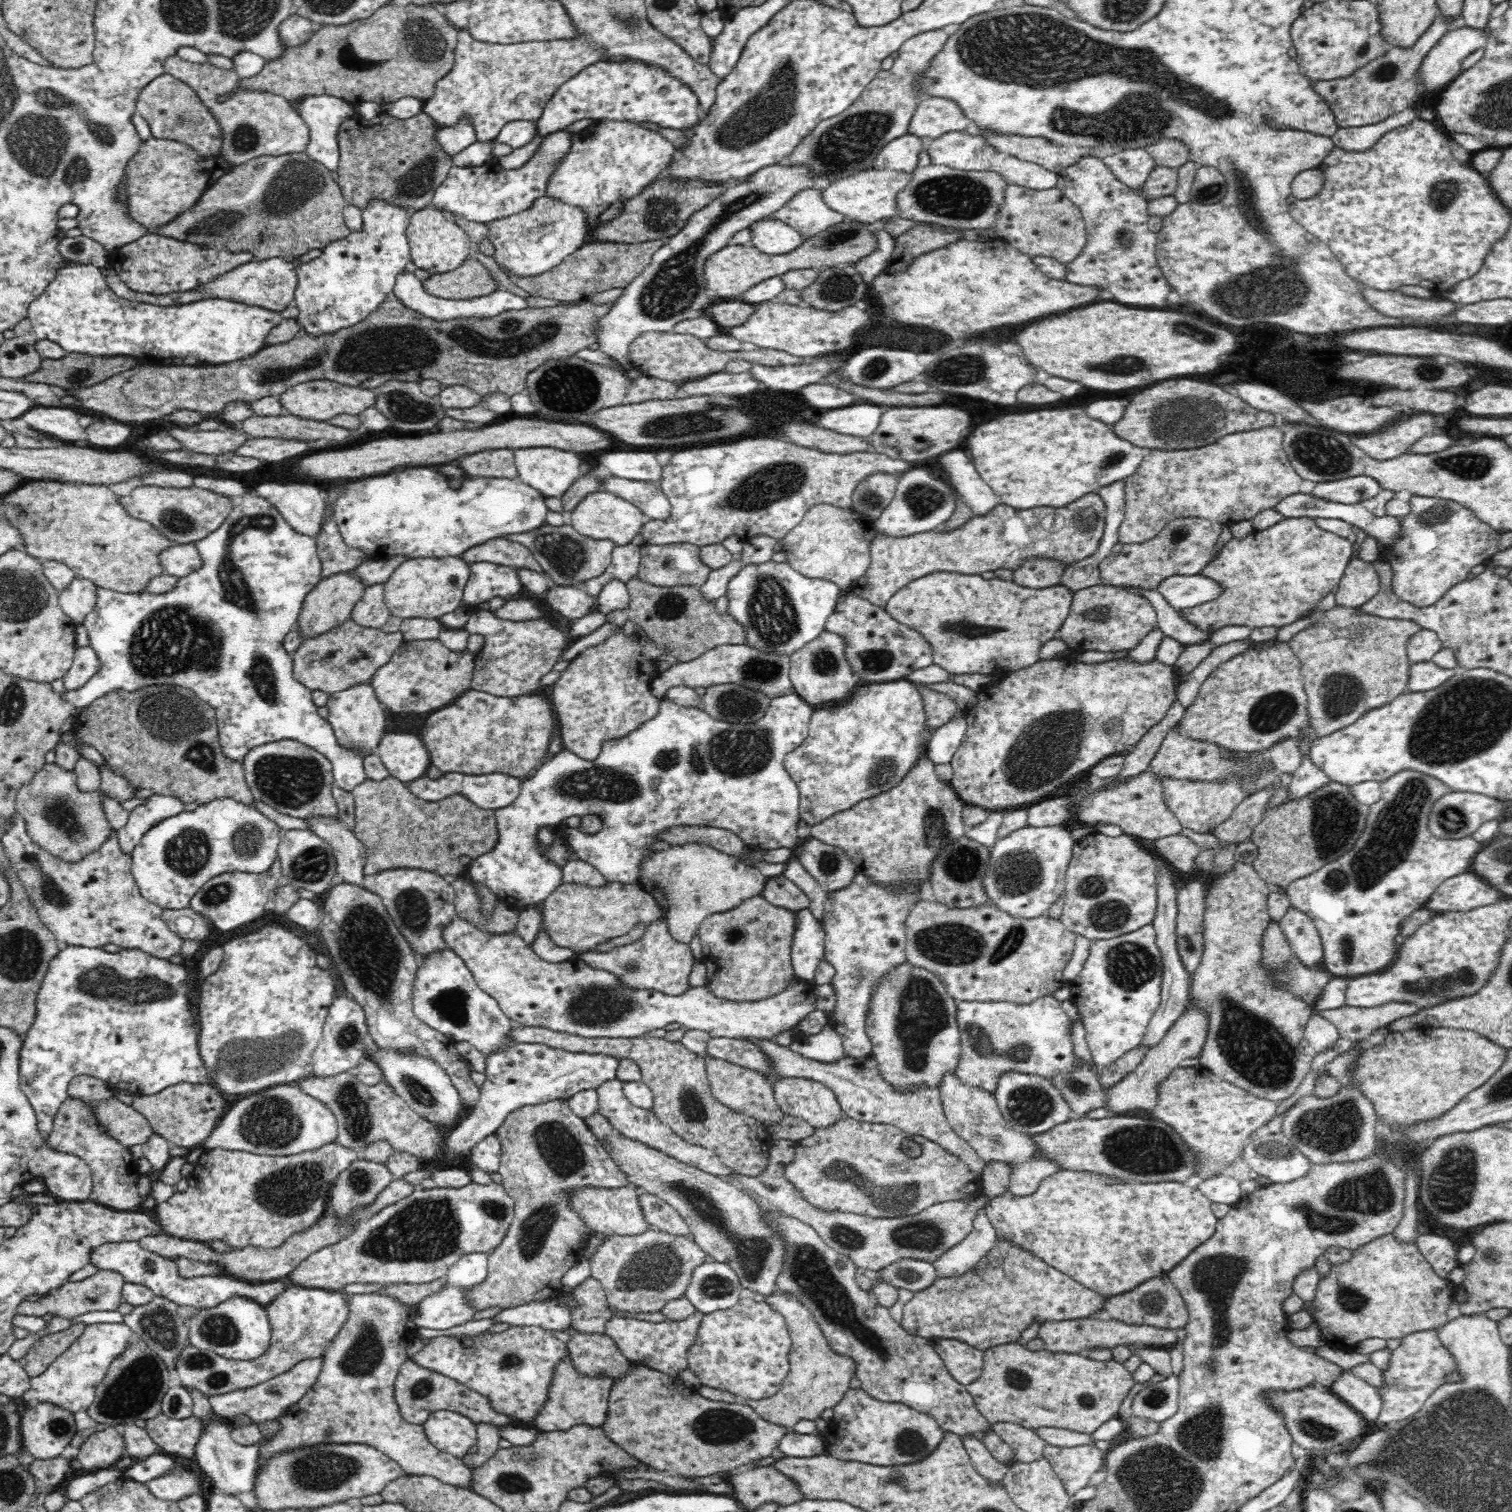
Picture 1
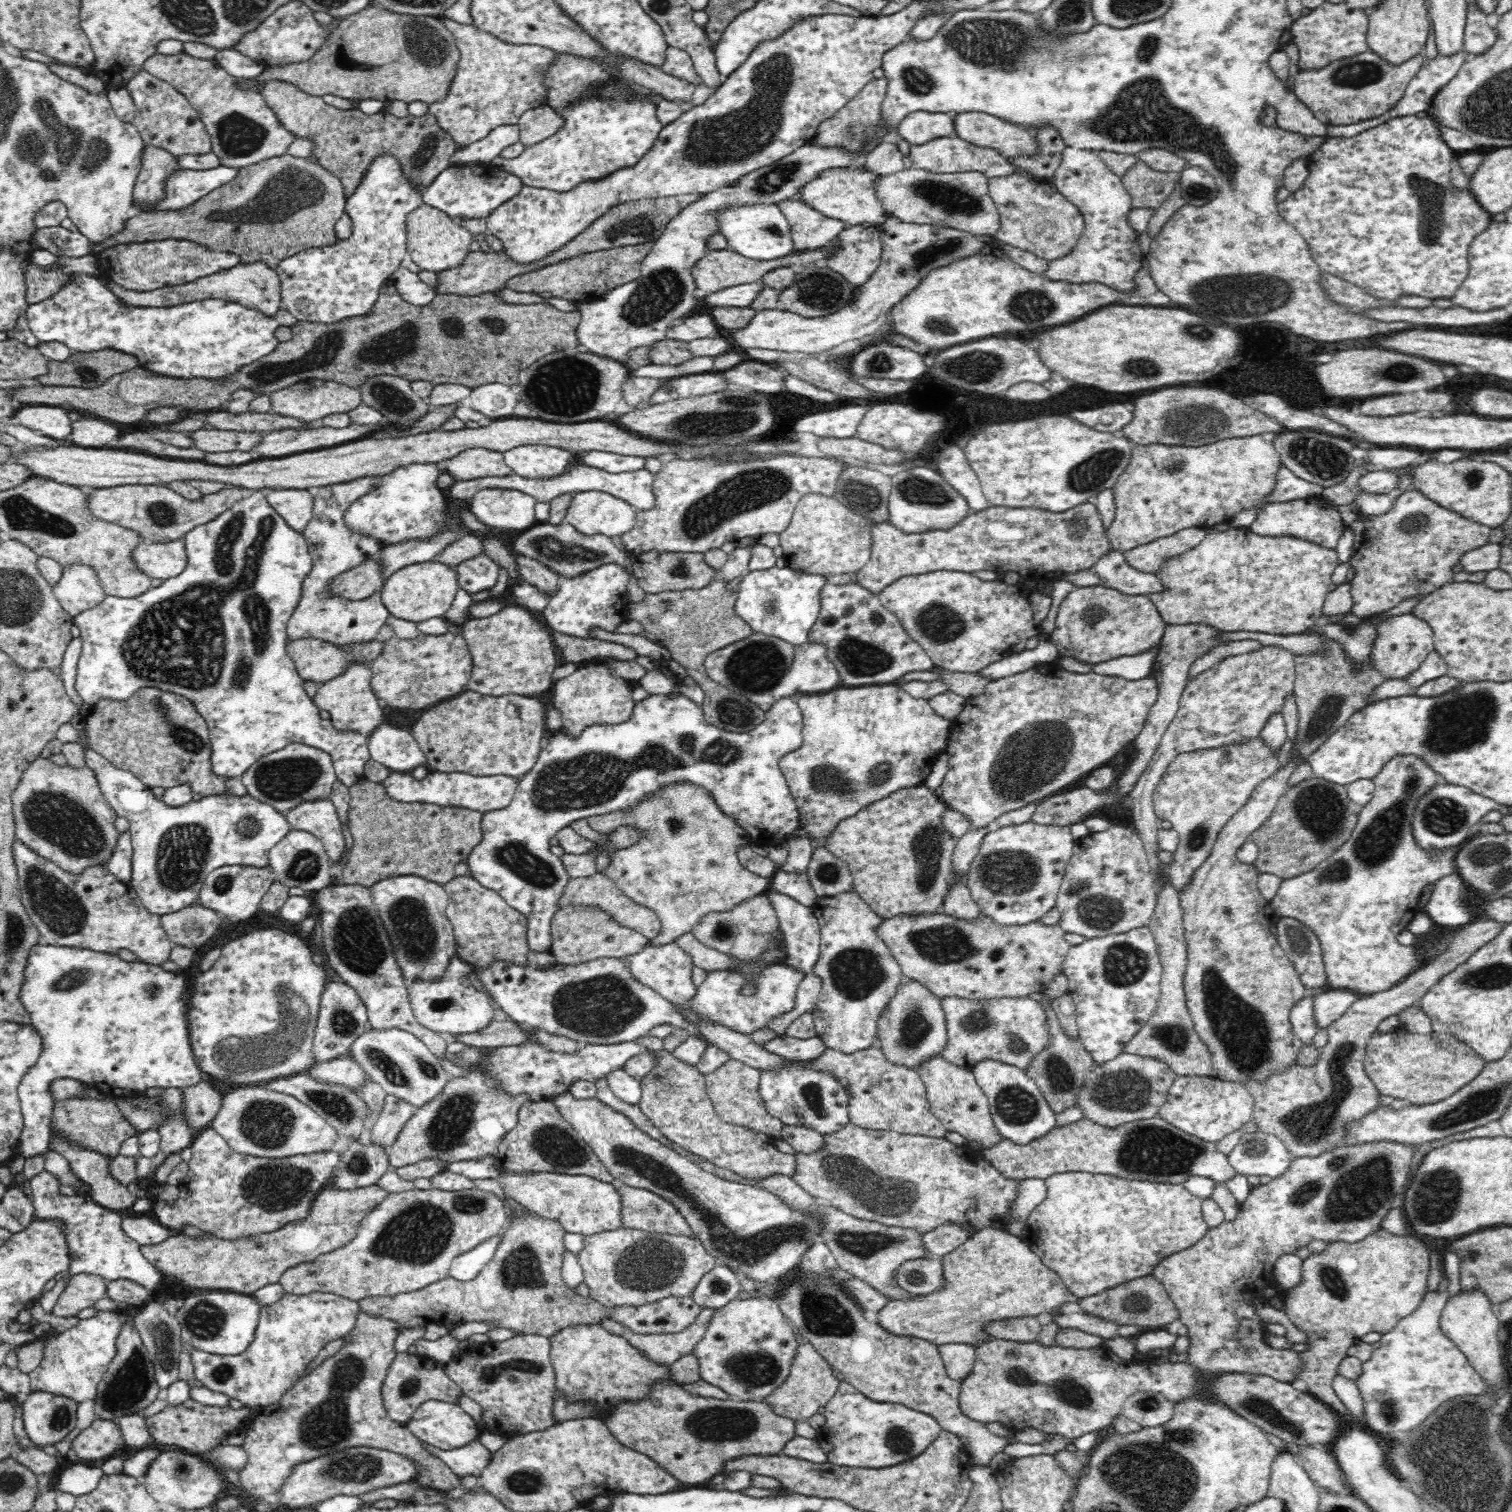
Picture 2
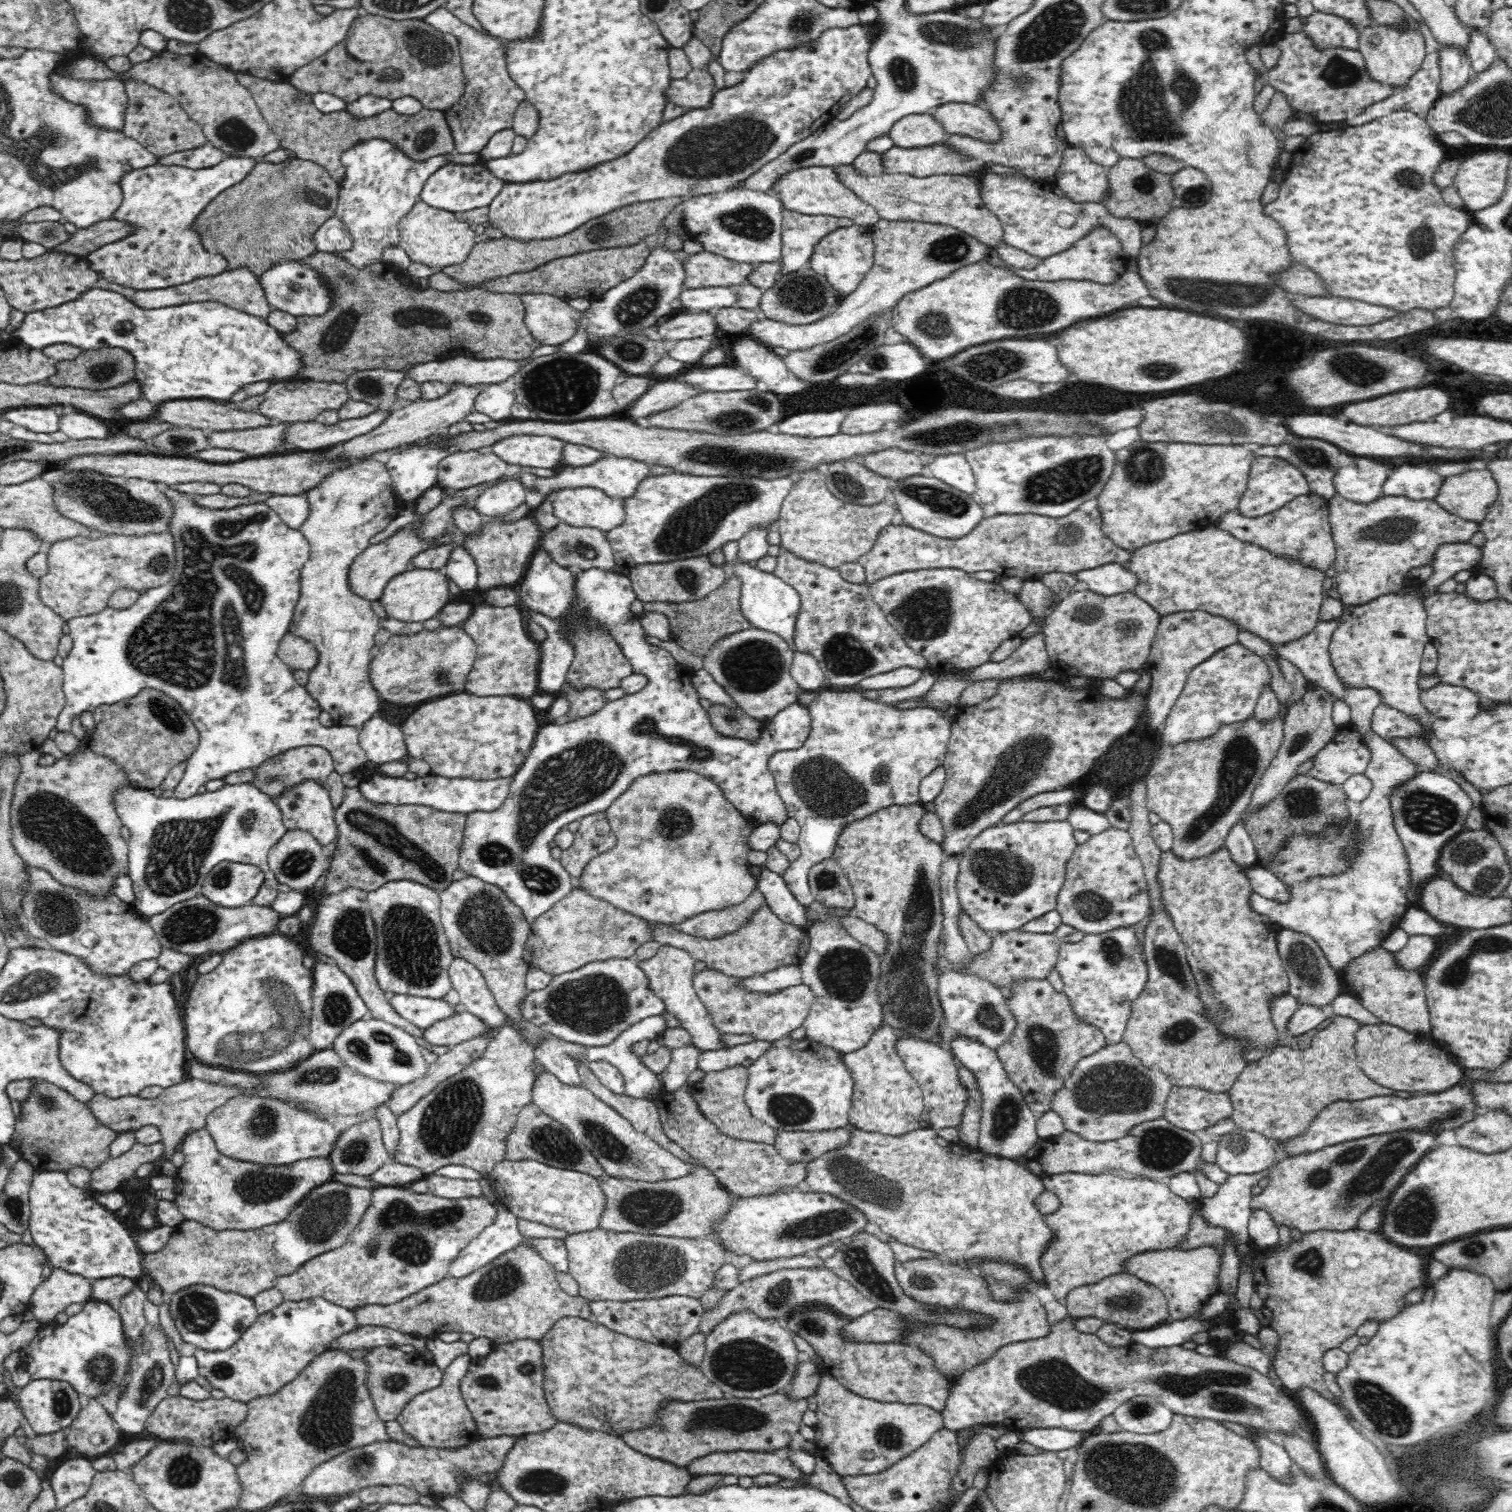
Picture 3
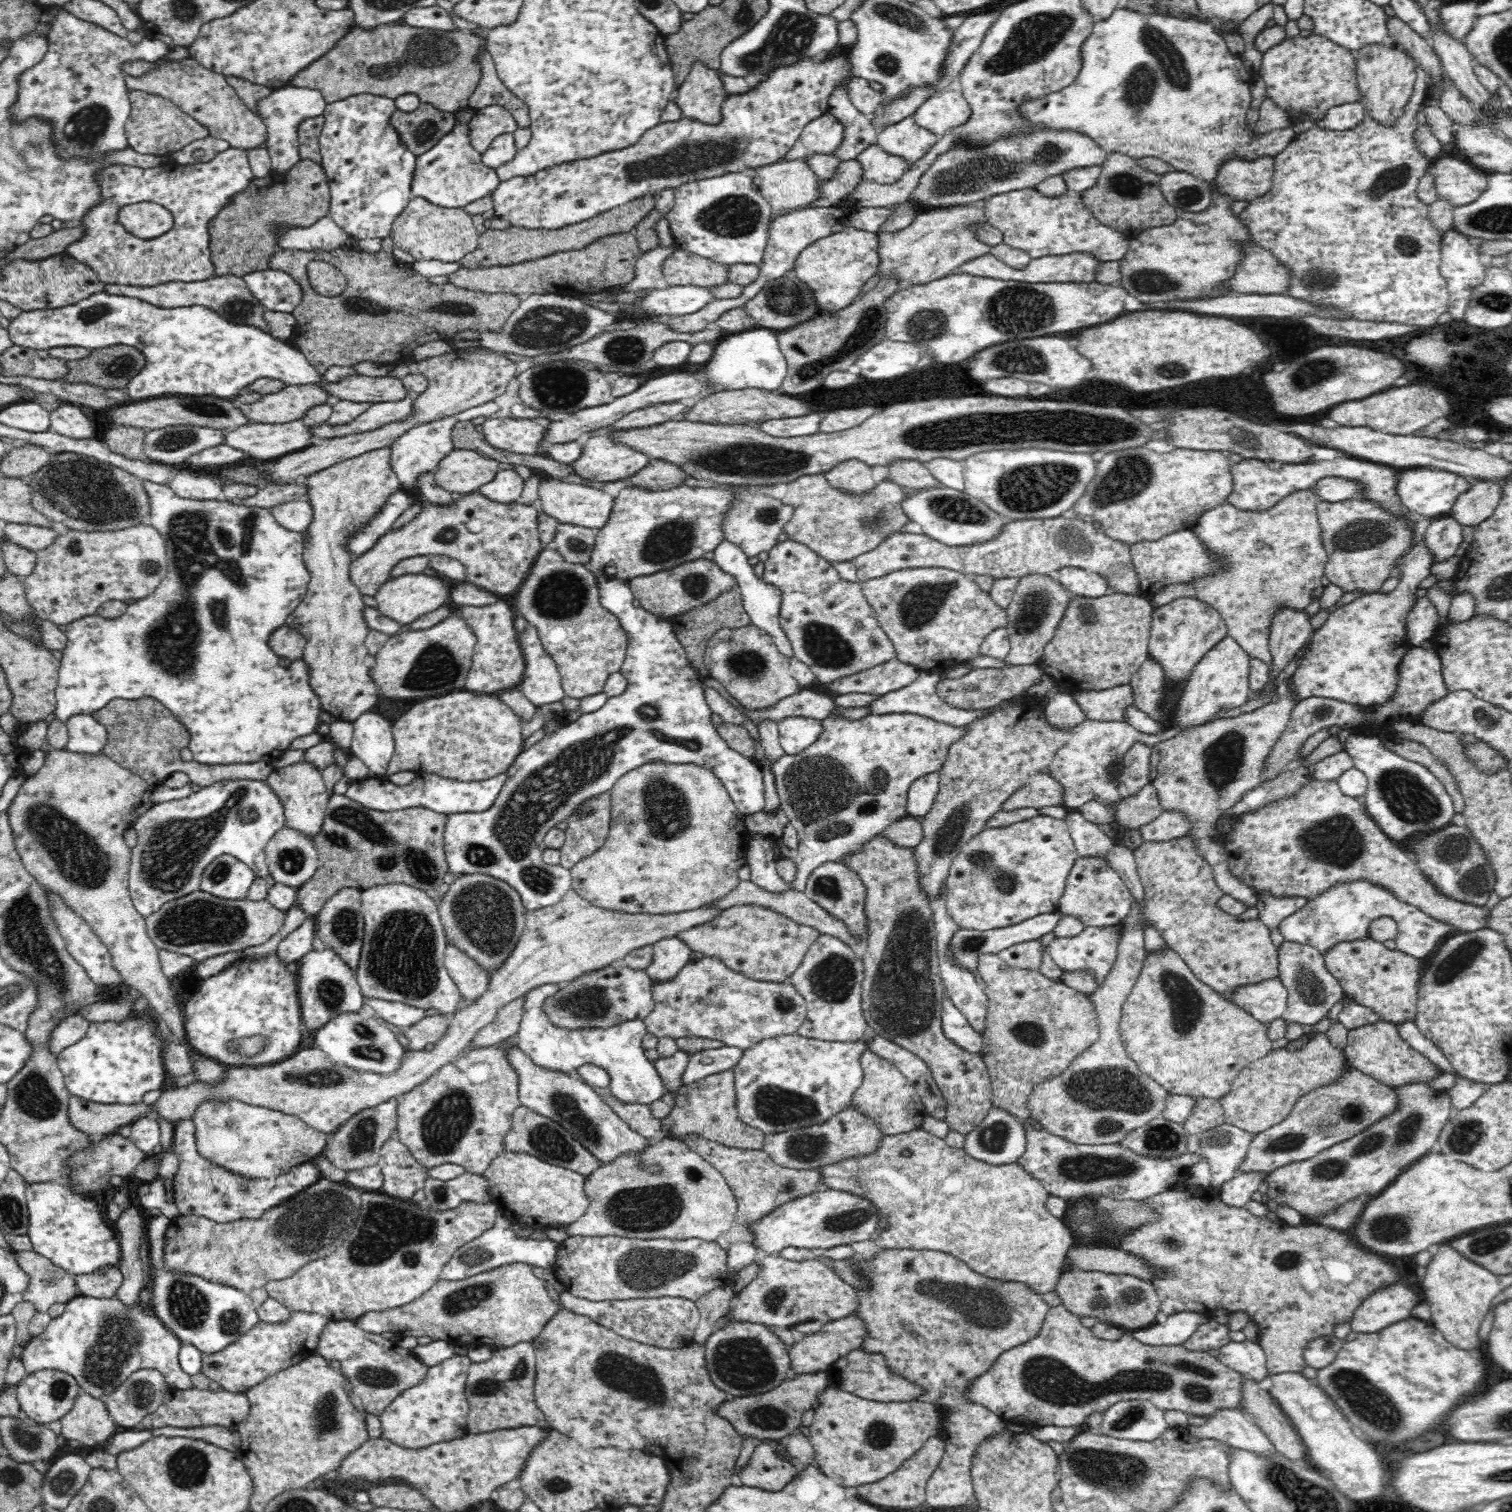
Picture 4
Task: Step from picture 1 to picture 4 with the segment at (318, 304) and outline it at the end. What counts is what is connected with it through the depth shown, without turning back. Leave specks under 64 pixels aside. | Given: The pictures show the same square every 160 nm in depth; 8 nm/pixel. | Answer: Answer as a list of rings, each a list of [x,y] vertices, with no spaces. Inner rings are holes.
[[[356,94],[328,103],[319,136],[321,165],[329,180],[329,217],[354,240],[386,238],[392,225],[408,206],[417,155],[400,143],[388,123],[397,110],[395,100],[382,95]],[[268,268],[252,271],[243,279],[250,292],[268,310],[292,313],[302,302],[302,287],[283,270]]]

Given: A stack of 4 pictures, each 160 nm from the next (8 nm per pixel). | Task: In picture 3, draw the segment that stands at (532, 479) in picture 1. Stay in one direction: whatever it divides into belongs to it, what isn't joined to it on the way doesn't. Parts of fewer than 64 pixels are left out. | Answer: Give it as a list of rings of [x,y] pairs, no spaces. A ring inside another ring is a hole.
[[[516,435],[494,443],[491,452],[508,465],[553,469],[564,459],[564,441],[546,435]]]

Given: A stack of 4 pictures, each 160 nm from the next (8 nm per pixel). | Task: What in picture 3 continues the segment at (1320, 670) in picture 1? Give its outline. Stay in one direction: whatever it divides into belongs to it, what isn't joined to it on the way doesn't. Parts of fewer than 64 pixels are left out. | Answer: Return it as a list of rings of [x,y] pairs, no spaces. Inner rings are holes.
[[[1309,686],[1300,700],[1291,704],[1284,713],[1283,741],[1277,750],[1276,756],[1271,760],[1270,766],[1264,771],[1258,786],[1253,790],[1250,804],[1246,806],[1244,814],[1240,816],[1240,823],[1245,824],[1247,818],[1266,805],[1269,805],[1281,792],[1282,789],[1296,776],[1300,764],[1314,758],[1324,746],[1337,734],[1332,707],[1336,698],[1333,694],[1317,686]],[[1225,842],[1216,852],[1192,860],[1180,859],[1171,850],[1163,852],[1157,880],[1161,882],[1165,909],[1184,942],[1187,962],[1194,975],[1208,1023],[1216,1025],[1222,1035],[1238,1041],[1240,1056],[1247,1065],[1256,1064],[1260,1058],[1280,1047],[1279,1030],[1271,1015],[1272,1002],[1290,994],[1288,973],[1277,948],[1277,926],[1270,918],[1251,908],[1250,895],[1255,890],[1245,868],[1232,860]]]

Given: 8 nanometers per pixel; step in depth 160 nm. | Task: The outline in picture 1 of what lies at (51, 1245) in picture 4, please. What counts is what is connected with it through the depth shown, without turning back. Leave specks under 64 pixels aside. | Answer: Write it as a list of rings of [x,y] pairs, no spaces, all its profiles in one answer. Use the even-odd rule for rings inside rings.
[[[138,1241],[103,1244],[91,1252],[91,1263],[104,1270],[115,1270],[124,1277],[126,1283],[146,1286],[154,1294],[171,1300],[178,1306],[195,1306],[200,1310],[212,1308],[232,1297],[246,1297],[267,1306],[276,1300],[285,1289],[280,1281],[250,1282],[249,1280],[236,1279],[228,1274],[186,1278],[180,1276],[178,1263],[175,1259],[144,1250]]]

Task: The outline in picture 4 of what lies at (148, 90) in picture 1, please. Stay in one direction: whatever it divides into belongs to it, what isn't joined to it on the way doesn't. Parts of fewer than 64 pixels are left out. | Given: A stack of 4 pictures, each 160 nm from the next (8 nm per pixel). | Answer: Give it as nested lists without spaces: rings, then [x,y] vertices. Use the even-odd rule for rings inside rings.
[[[142,90],[129,91],[131,114],[125,122],[129,146],[140,154],[164,156],[182,150],[187,144],[206,138],[208,129],[175,106],[168,98]]]

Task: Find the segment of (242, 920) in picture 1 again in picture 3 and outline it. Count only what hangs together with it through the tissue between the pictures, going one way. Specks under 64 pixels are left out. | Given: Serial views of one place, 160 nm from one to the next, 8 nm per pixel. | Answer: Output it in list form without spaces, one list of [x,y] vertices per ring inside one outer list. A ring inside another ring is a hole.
[[[219,862],[203,880],[201,895],[224,908],[251,904],[264,882],[264,871],[237,862]]]

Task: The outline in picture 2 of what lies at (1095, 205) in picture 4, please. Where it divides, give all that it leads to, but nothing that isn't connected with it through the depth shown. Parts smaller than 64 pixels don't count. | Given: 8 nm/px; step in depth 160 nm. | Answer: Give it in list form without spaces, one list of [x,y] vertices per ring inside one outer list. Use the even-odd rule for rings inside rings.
[[[1139,160],[1121,179],[1135,209],[1158,208],[1180,178],[1177,172],[1160,172]]]

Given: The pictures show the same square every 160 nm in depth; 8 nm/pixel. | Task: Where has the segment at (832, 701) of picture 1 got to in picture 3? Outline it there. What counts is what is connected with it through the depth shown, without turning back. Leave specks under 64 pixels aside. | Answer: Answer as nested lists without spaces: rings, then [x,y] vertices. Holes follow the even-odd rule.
[[[795,651],[791,664],[791,675],[804,691],[816,692],[822,686],[829,686],[818,660],[807,652]]]

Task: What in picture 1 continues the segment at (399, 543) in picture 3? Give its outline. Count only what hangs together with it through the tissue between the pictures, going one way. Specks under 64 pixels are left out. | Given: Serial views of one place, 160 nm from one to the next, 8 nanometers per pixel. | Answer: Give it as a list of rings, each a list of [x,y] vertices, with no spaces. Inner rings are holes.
[[[344,571],[324,577],[314,590],[304,598],[302,608],[299,610],[295,629],[302,635],[302,642],[342,626],[344,622],[351,618],[352,609],[362,598],[364,592],[364,584],[350,575],[350,572]]]

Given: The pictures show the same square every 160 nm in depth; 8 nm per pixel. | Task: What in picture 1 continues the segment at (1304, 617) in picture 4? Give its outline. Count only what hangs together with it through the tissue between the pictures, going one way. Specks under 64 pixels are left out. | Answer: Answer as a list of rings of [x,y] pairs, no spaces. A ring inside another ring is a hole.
[[[1309,517],[1283,518],[1275,526],[1255,531],[1246,538],[1231,539],[1222,548],[1218,558],[1210,561],[1201,574],[1218,581],[1224,587],[1224,596],[1192,608],[1180,609],[1183,618],[1189,618],[1200,630],[1218,630],[1224,626],[1245,626],[1264,628],[1264,626],[1286,626],[1312,613],[1312,606],[1326,594],[1333,593],[1344,576],[1345,568],[1351,560],[1352,543],[1347,538],[1320,529],[1316,519]]]

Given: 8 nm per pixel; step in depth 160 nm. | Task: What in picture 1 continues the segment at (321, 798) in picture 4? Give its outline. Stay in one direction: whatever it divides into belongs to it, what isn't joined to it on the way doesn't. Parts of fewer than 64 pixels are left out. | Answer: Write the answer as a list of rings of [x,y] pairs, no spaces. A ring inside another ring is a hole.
[[[308,817],[311,830],[320,838],[323,838],[332,848],[334,856],[337,860],[337,875],[343,878],[348,884],[364,887],[364,872],[367,853],[365,846],[358,840],[353,831],[344,827],[340,820],[324,818],[324,817]]]

